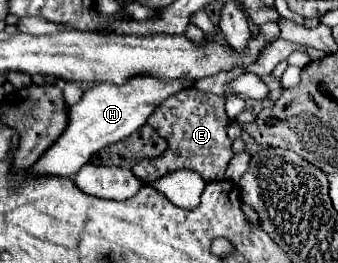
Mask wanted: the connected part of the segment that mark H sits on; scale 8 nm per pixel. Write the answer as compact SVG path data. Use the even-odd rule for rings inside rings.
M148 76L132 78L124 86L112 86L112 84L96 84L90 86L82 100L74 104L68 110L68 126L62 132L62 136L48 148L40 160L32 166L28 174L32 176L64 176L74 178L78 170L102 148L130 136L132 132L140 130L140 126L146 124L146 118L152 114L152 110L166 100L168 96L190 88L192 82L188 80L176 80L176 82L164 82Z

